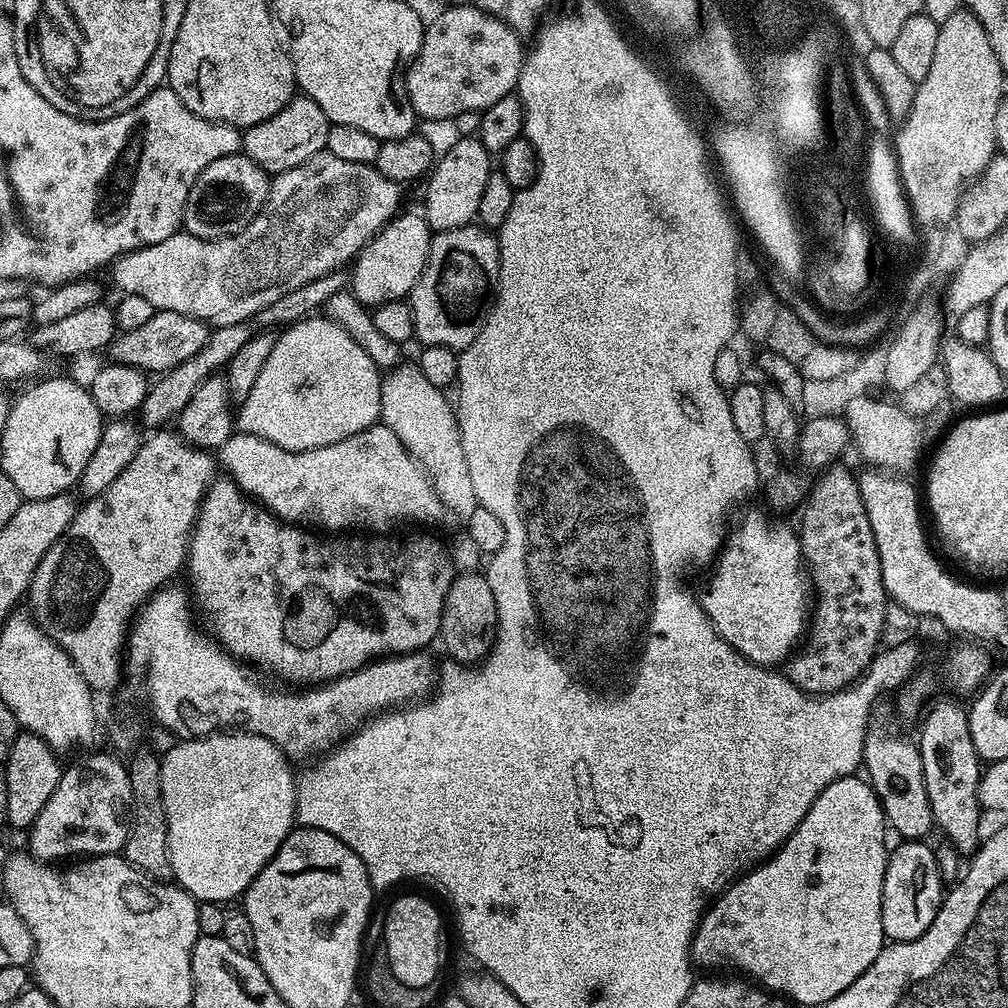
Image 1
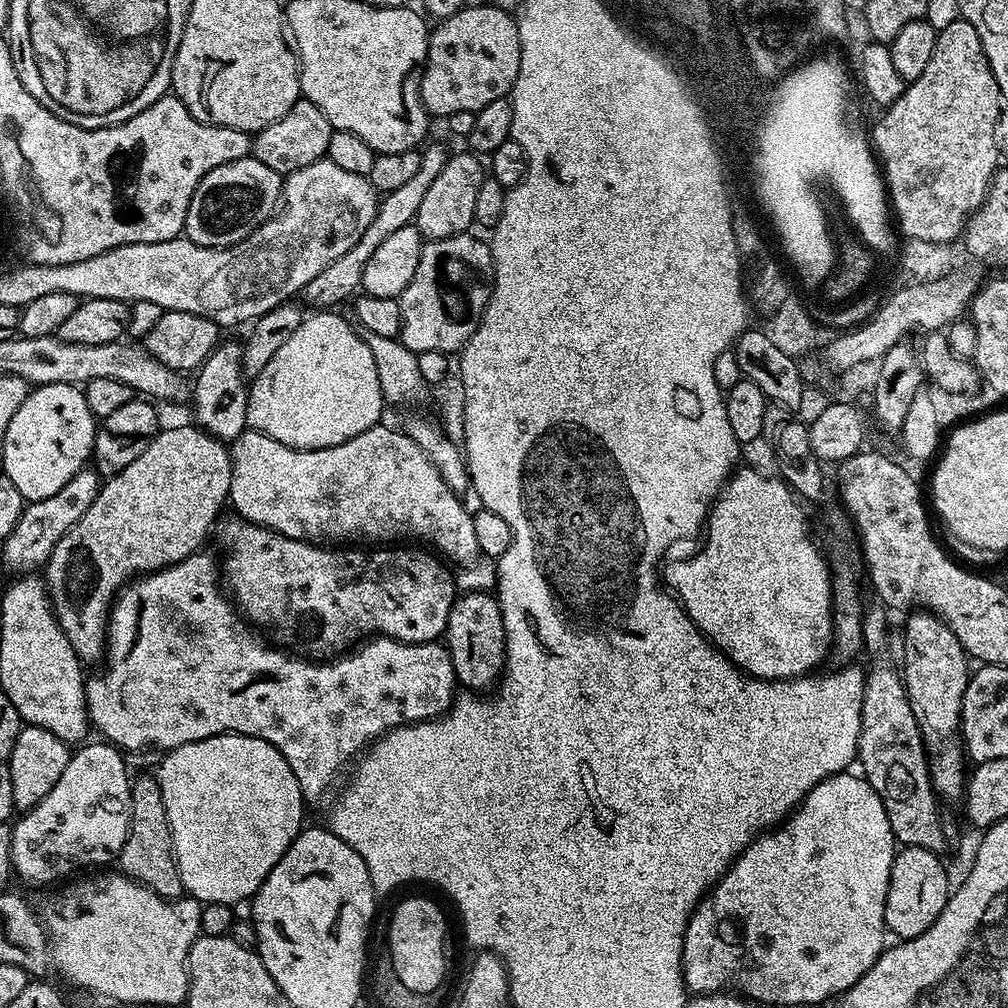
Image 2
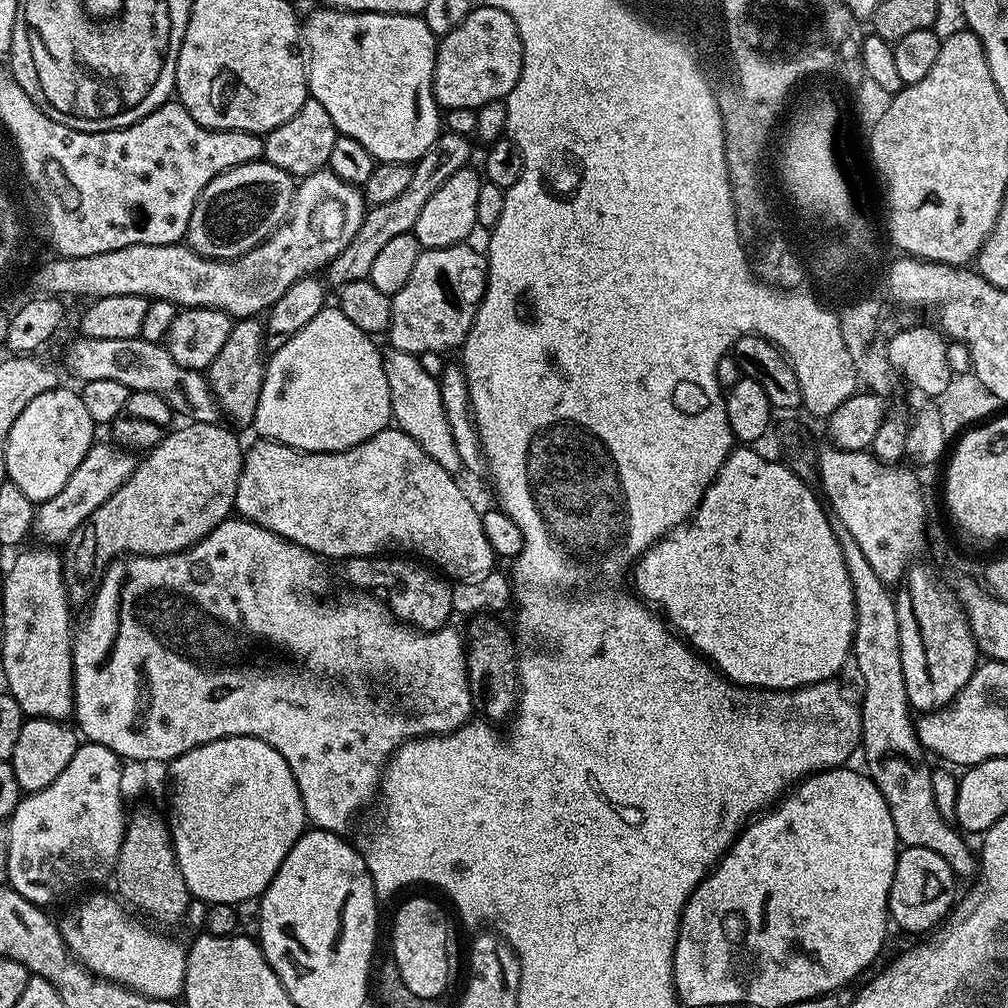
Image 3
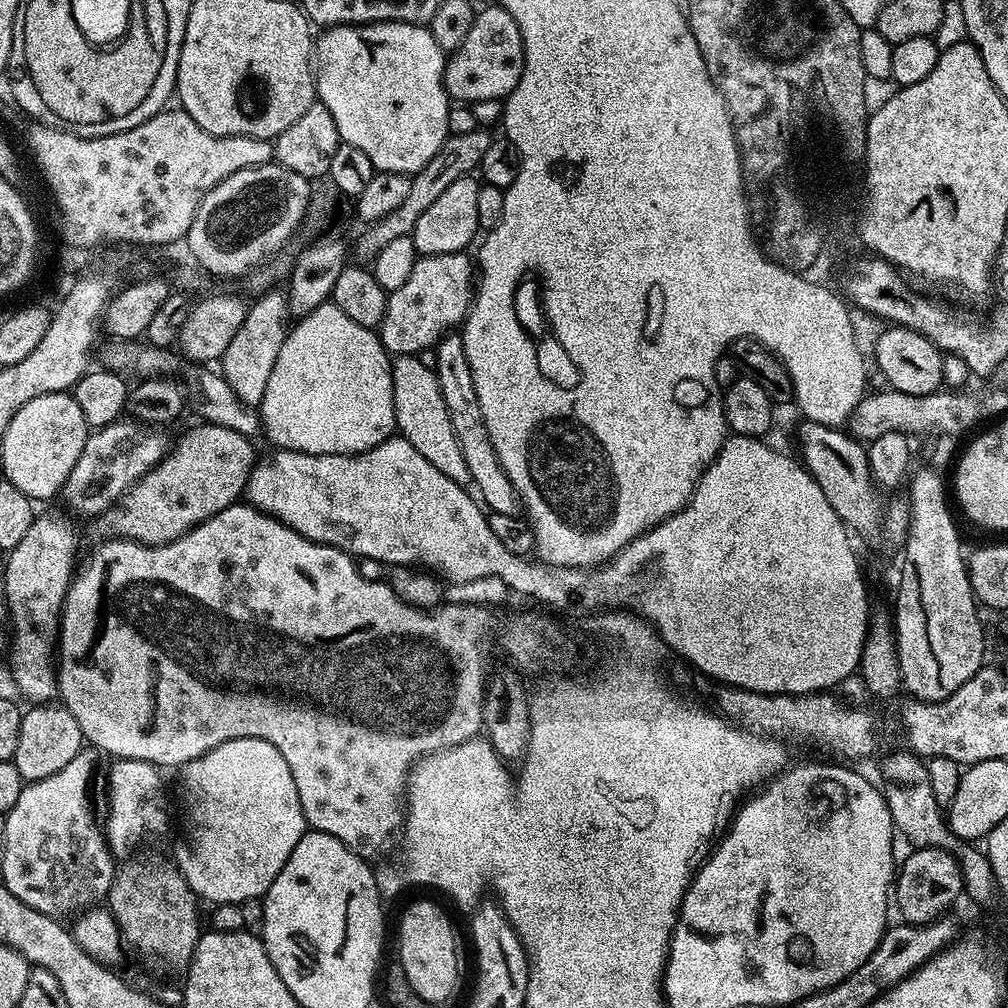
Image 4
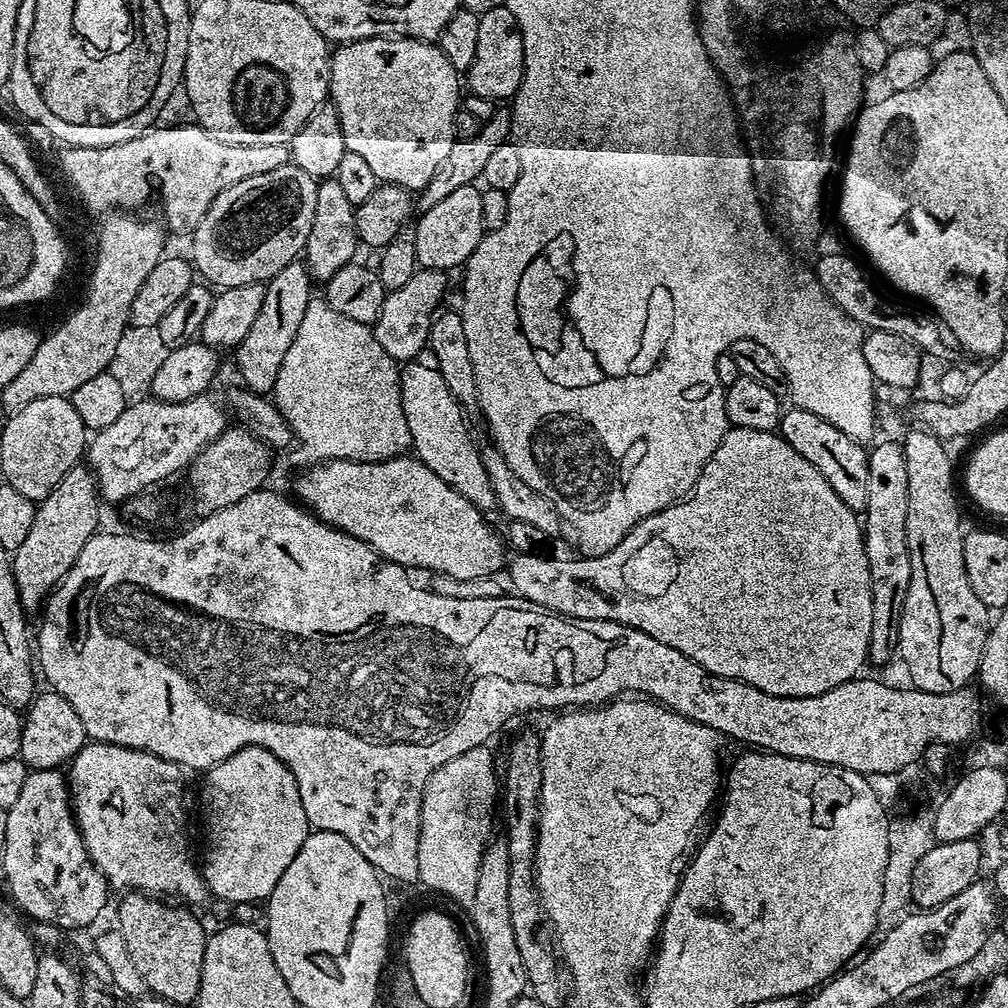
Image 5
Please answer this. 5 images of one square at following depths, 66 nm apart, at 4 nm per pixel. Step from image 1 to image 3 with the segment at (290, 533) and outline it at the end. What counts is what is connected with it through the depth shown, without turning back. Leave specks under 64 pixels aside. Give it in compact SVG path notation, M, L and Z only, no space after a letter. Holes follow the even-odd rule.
M381 554L353 556L343 568L345 578L356 587L353 589L383 600L397 620L411 624L422 632L443 628L451 621L448 619L454 616L451 604L453 585L427 563L417 562L412 558L401 558L396 554Z

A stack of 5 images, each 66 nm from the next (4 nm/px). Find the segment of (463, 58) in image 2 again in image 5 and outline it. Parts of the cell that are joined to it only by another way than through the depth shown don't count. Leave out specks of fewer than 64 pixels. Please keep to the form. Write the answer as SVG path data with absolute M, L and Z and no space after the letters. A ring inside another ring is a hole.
M506 6L481 12L479 18L474 62L466 73L467 91L478 98L497 102L511 101L524 77L524 47L520 27Z

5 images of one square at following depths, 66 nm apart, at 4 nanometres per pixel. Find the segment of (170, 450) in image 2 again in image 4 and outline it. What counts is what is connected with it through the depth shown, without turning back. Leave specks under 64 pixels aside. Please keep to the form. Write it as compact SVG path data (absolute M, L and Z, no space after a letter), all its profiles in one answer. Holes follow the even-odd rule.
M205 422L198 425L123 500L99 517L98 524L109 532L109 537L137 540L139 544L169 544L245 495L248 480L258 463L253 441L226 426Z

